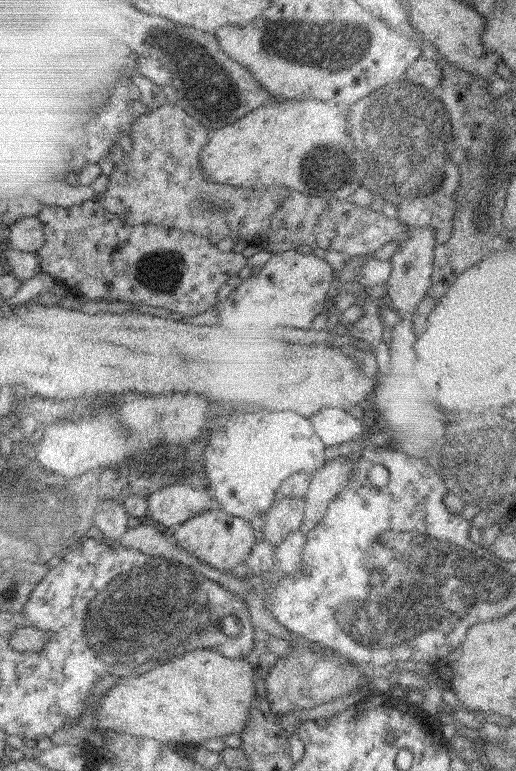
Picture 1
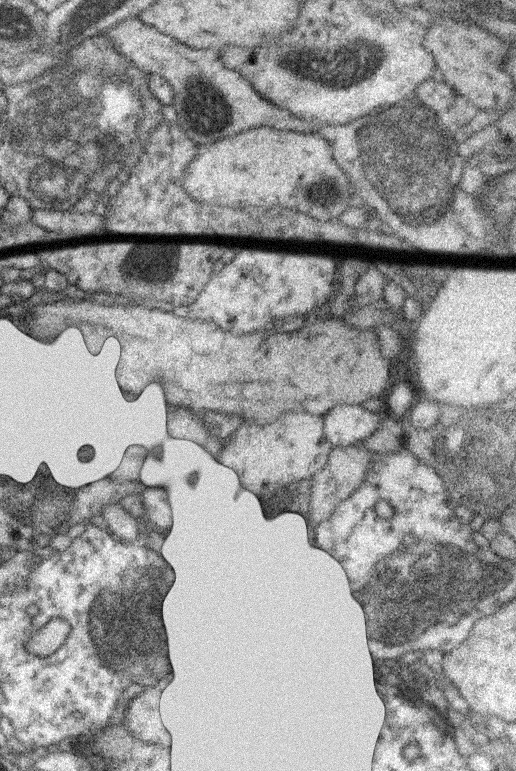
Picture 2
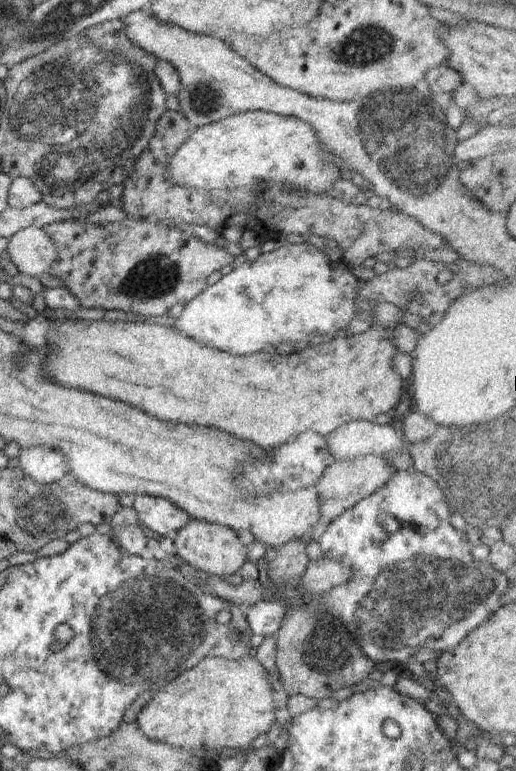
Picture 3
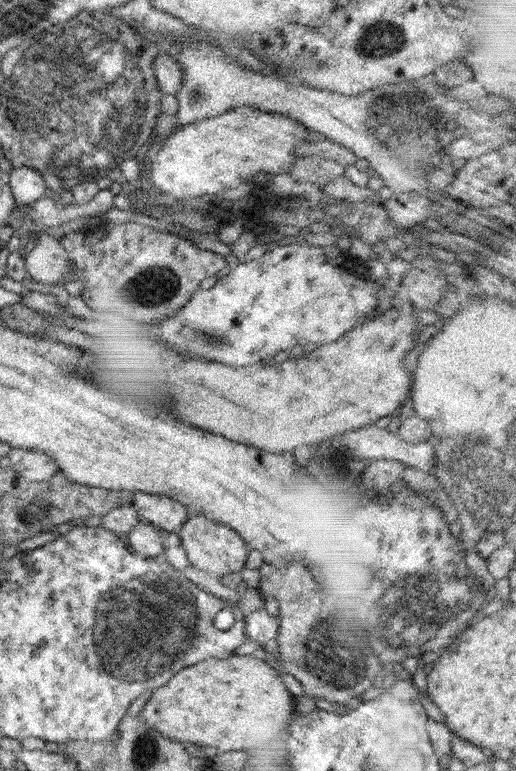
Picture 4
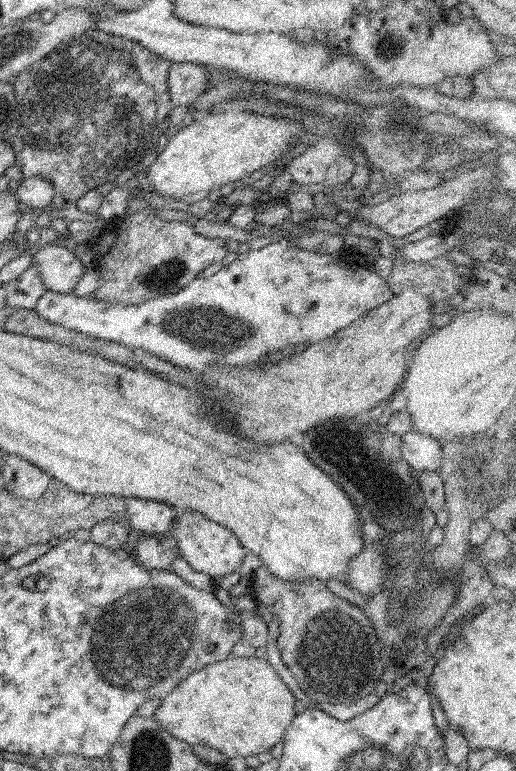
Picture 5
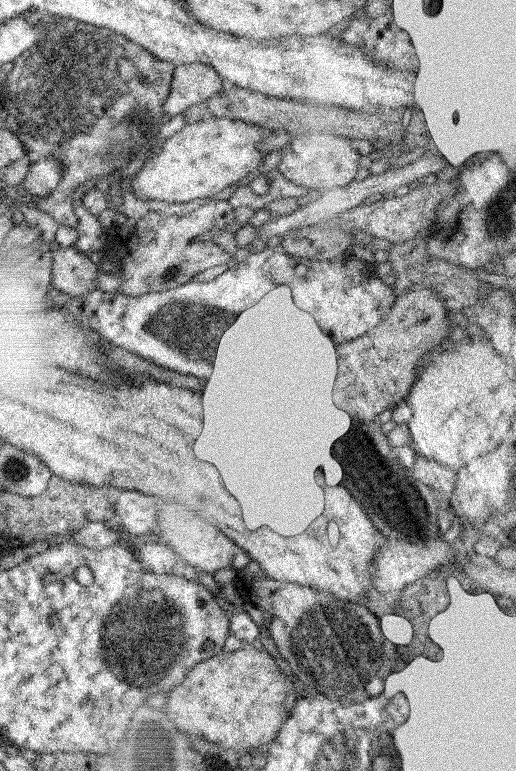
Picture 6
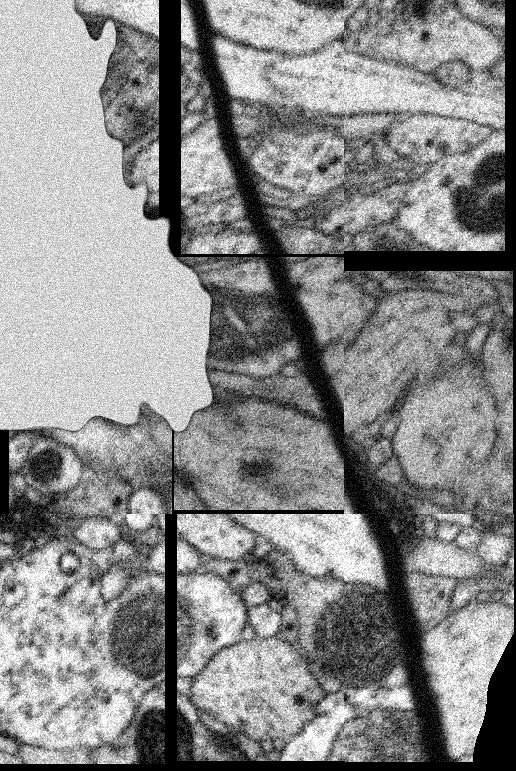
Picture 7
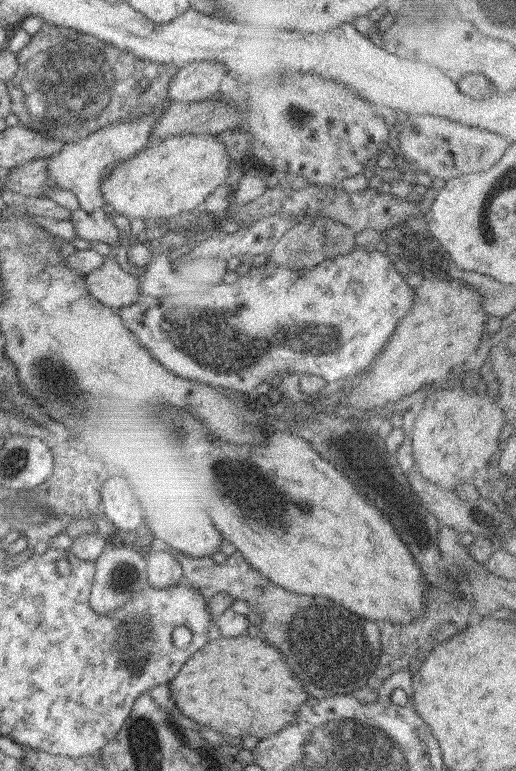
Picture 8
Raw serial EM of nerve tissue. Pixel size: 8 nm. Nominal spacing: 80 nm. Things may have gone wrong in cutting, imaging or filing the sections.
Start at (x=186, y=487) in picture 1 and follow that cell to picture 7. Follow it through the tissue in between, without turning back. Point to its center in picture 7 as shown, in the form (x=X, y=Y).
(x=147, y=510)

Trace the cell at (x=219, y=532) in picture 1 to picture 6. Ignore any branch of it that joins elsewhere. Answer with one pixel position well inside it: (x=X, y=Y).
(x=205, y=548)

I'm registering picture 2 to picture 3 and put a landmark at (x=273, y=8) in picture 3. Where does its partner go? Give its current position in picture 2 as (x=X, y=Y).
(x=274, y=21)

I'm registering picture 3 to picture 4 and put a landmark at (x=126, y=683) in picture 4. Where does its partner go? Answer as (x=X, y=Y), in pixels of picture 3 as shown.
(x=129, y=687)

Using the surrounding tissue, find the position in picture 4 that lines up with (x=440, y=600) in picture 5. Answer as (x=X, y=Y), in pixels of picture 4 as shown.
(x=439, y=609)

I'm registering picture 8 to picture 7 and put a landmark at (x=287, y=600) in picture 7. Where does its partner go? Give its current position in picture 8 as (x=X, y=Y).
(x=258, y=603)

